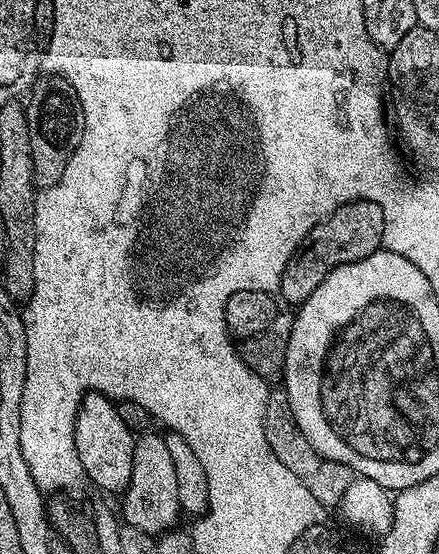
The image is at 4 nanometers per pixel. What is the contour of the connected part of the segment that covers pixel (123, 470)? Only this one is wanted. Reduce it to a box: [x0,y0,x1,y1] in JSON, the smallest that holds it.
[75,391,136,493]

